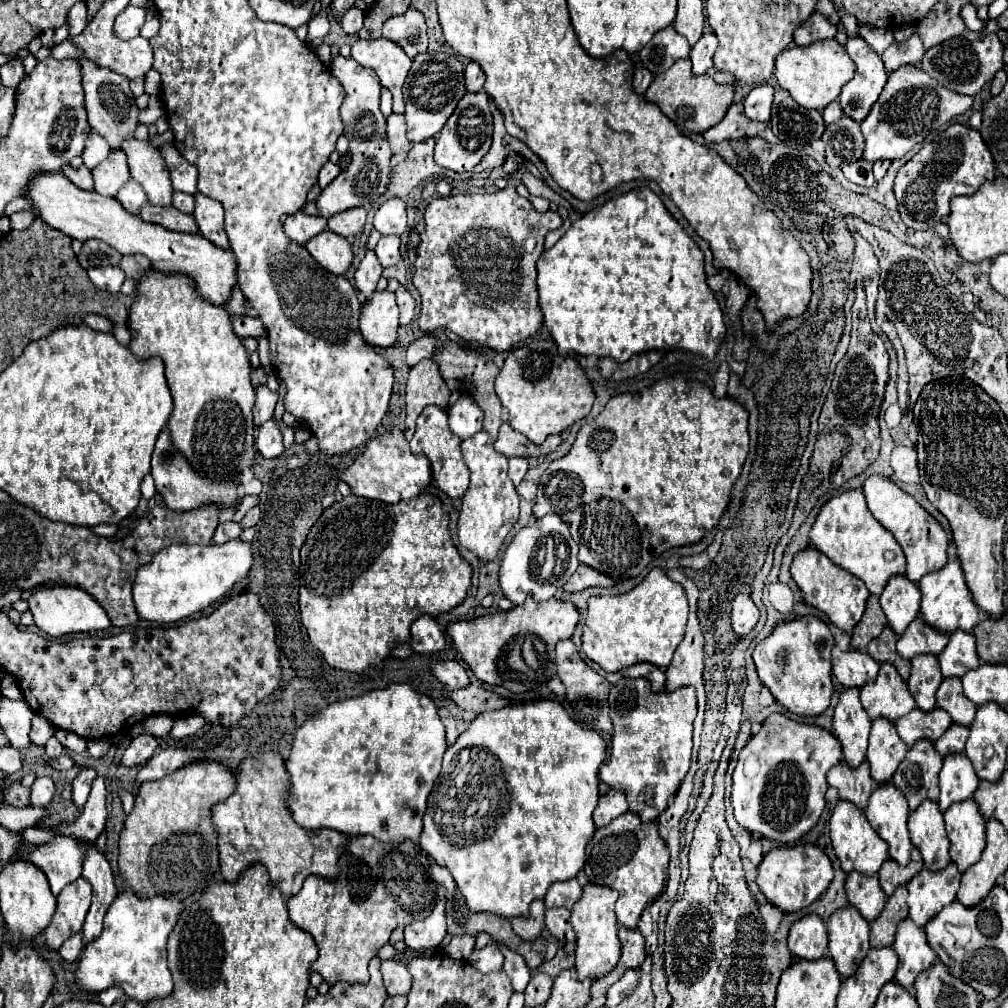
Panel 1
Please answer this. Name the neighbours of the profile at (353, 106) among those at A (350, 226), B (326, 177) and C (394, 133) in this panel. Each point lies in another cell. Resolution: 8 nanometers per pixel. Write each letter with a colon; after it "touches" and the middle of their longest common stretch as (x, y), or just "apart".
A: touches (347, 209)
B: touches (332, 179)
C: touches (387, 136)

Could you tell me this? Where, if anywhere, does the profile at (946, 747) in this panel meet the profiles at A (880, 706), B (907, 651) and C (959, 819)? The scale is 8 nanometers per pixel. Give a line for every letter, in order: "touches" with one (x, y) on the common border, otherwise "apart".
A: apart
B: apart
C: apart

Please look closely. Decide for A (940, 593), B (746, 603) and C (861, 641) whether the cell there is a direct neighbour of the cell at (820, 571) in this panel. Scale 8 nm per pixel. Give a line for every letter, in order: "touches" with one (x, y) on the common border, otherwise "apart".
A: apart
B: apart
C: touches (861, 616)

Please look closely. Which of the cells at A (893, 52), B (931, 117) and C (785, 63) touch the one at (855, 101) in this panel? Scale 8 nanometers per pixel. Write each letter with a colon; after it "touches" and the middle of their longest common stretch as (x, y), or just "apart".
A: touches (883, 64)
B: touches (877, 100)
C: touches (854, 69)

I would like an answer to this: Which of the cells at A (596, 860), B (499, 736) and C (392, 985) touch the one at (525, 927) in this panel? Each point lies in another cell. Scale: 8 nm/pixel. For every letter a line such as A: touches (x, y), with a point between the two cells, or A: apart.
A: apart
B: touches (528, 911)
C: apart

